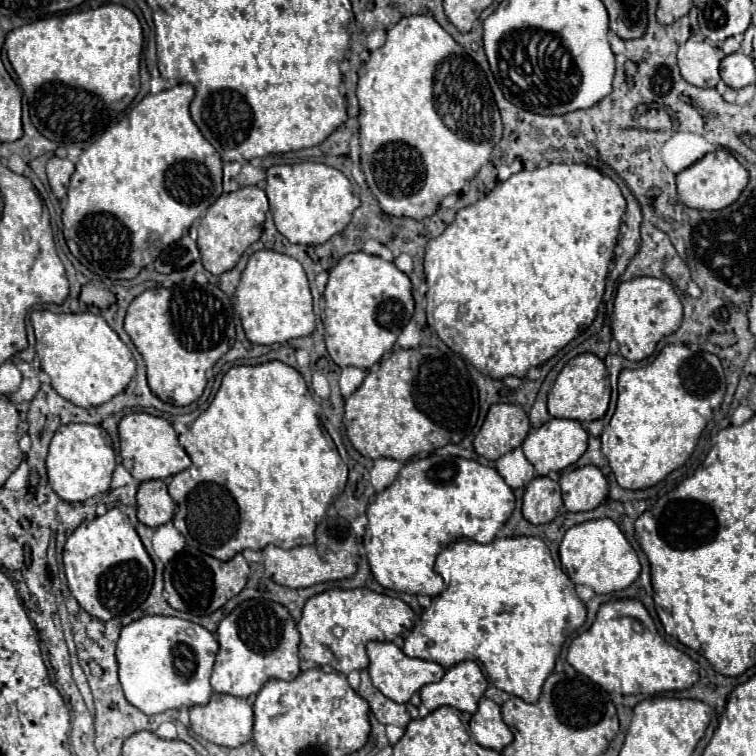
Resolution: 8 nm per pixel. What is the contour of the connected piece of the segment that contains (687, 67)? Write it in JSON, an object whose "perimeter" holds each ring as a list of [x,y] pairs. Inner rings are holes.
{"perimeter":[[[689,39],[679,49],[679,69],[687,83],[695,87],[715,87],[719,77],[719,53],[705,41]]]}

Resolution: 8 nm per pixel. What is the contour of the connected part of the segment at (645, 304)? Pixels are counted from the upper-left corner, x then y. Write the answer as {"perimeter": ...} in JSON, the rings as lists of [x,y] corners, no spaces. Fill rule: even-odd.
{"perimeter":[[[637,277],[617,287],[613,339],[619,343],[619,353],[629,361],[641,361],[653,355],[657,343],[677,331],[683,319],[683,305],[673,287],[657,277]]]}

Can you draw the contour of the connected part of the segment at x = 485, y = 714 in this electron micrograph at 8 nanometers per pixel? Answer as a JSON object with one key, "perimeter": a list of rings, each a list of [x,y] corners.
{"perimeter":[[[487,697],[479,701],[477,713],[469,721],[469,736],[471,740],[481,743],[481,747],[489,747],[497,753],[513,741],[513,733],[501,719],[501,707]]]}

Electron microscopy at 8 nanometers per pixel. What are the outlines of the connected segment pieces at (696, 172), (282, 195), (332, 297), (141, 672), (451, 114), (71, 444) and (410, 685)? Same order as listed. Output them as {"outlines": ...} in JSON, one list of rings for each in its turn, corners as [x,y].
{"outlines":[[[[717,149],[713,153],[707,153],[703,159],[687,167],[677,175],[677,193],[681,203],[693,209],[725,209],[731,203],[737,201],[745,185],[749,183],[747,169],[725,149]]],[[[323,163],[273,165],[267,169],[267,199],[277,231],[291,243],[319,245],[343,231],[351,221],[351,213],[359,207],[359,197],[351,181],[339,171]]],[[[363,251],[345,255],[331,271],[325,287],[325,345],[339,367],[369,369],[393,349],[401,327],[413,315],[409,277],[391,261]]],[[[141,617],[121,629],[117,643],[119,683],[127,701],[145,715],[209,703],[211,669],[219,643],[205,627],[179,617]]],[[[411,15],[411,17],[403,17],[397,25],[393,25],[387,31],[387,41],[383,47],[371,51],[371,59],[365,63],[365,73],[359,77],[359,85],[357,85],[357,99],[359,99],[359,139],[361,139],[361,169],[365,173],[365,181],[369,185],[369,189],[373,191],[375,199],[379,201],[381,209],[387,215],[397,215],[397,217],[411,217],[421,221],[423,217],[429,217],[437,211],[439,203],[443,197],[451,195],[451,193],[459,193],[461,187],[471,181],[481,165],[485,165],[491,159],[491,151],[493,147],[499,143],[501,139],[501,117],[499,117],[499,109],[495,105],[489,81],[483,73],[483,69],[463,51],[463,47],[447,33],[439,27],[439,23],[431,17],[431,15]]],[[[67,423],[55,431],[47,455],[47,479],[53,491],[63,501],[83,503],[93,495],[105,493],[111,485],[113,469],[115,469],[113,443],[109,433],[101,425]]],[[[369,641],[367,643],[367,655],[369,655],[369,675],[373,685],[391,701],[395,703],[407,703],[413,693],[417,693],[423,685],[435,683],[445,675],[445,669],[439,663],[423,661],[423,659],[411,659],[407,657],[395,643],[385,641]]]]}

